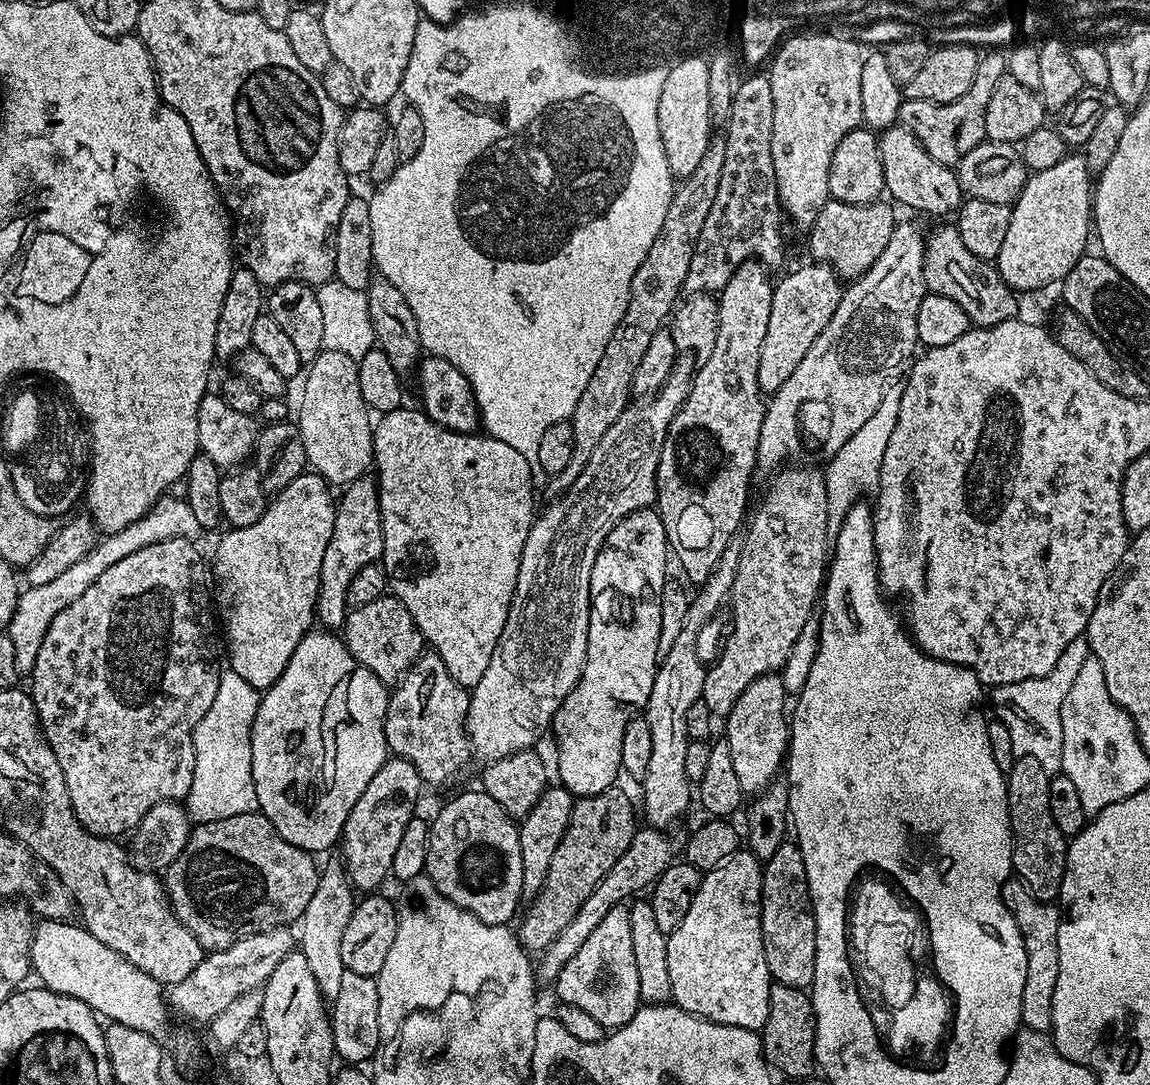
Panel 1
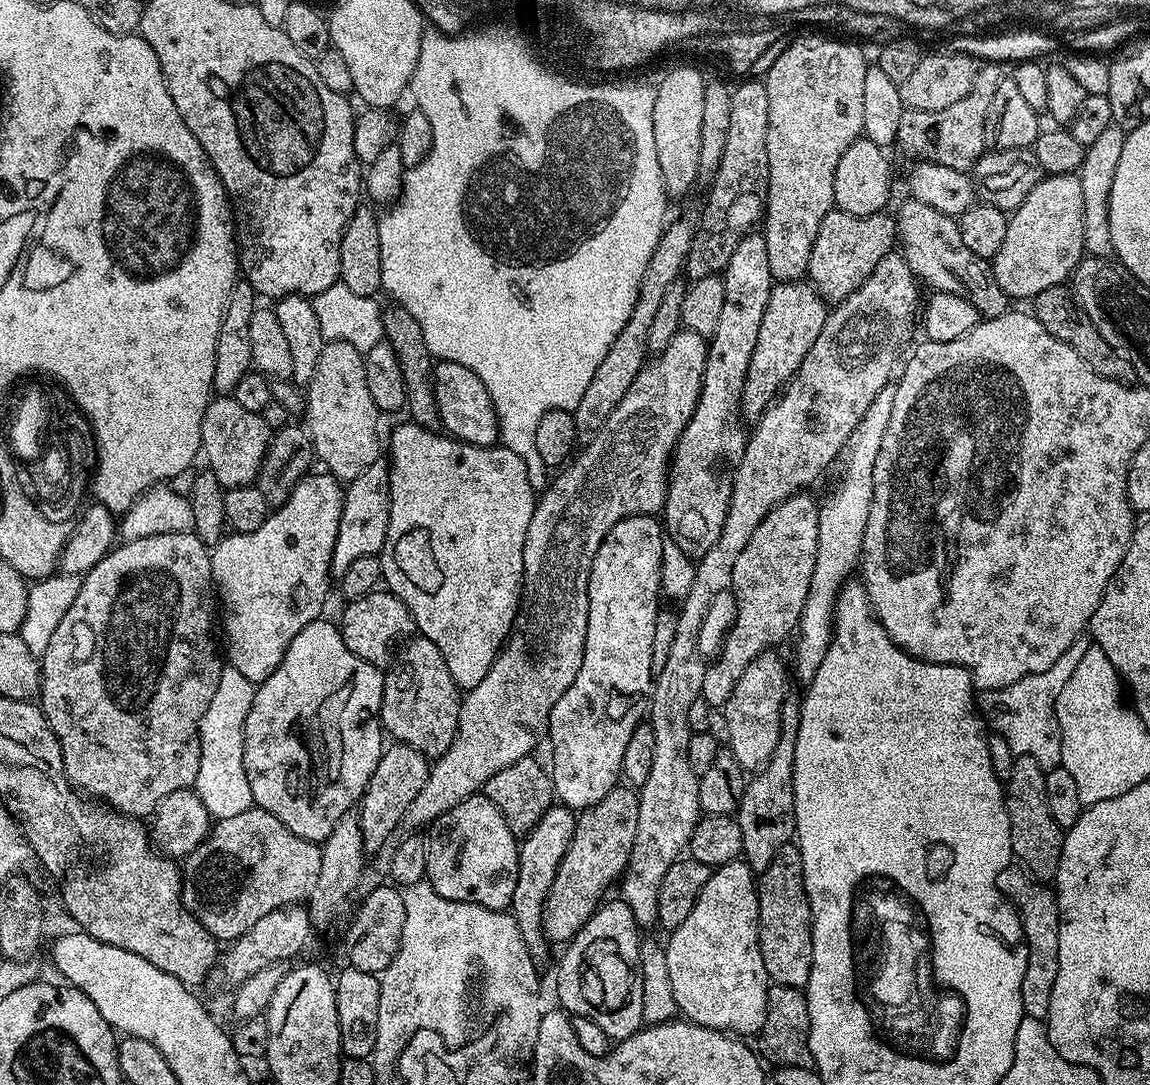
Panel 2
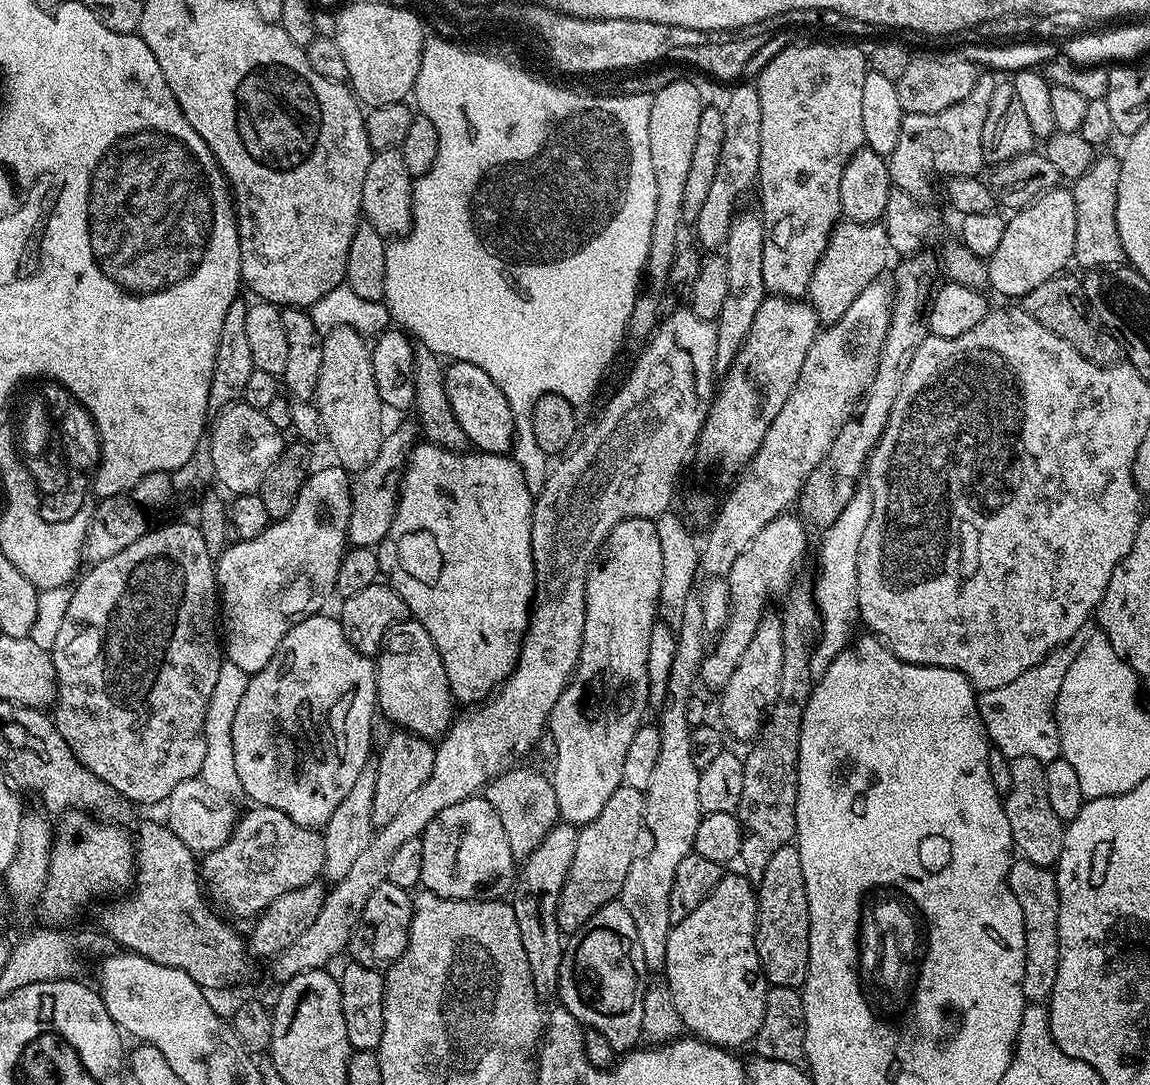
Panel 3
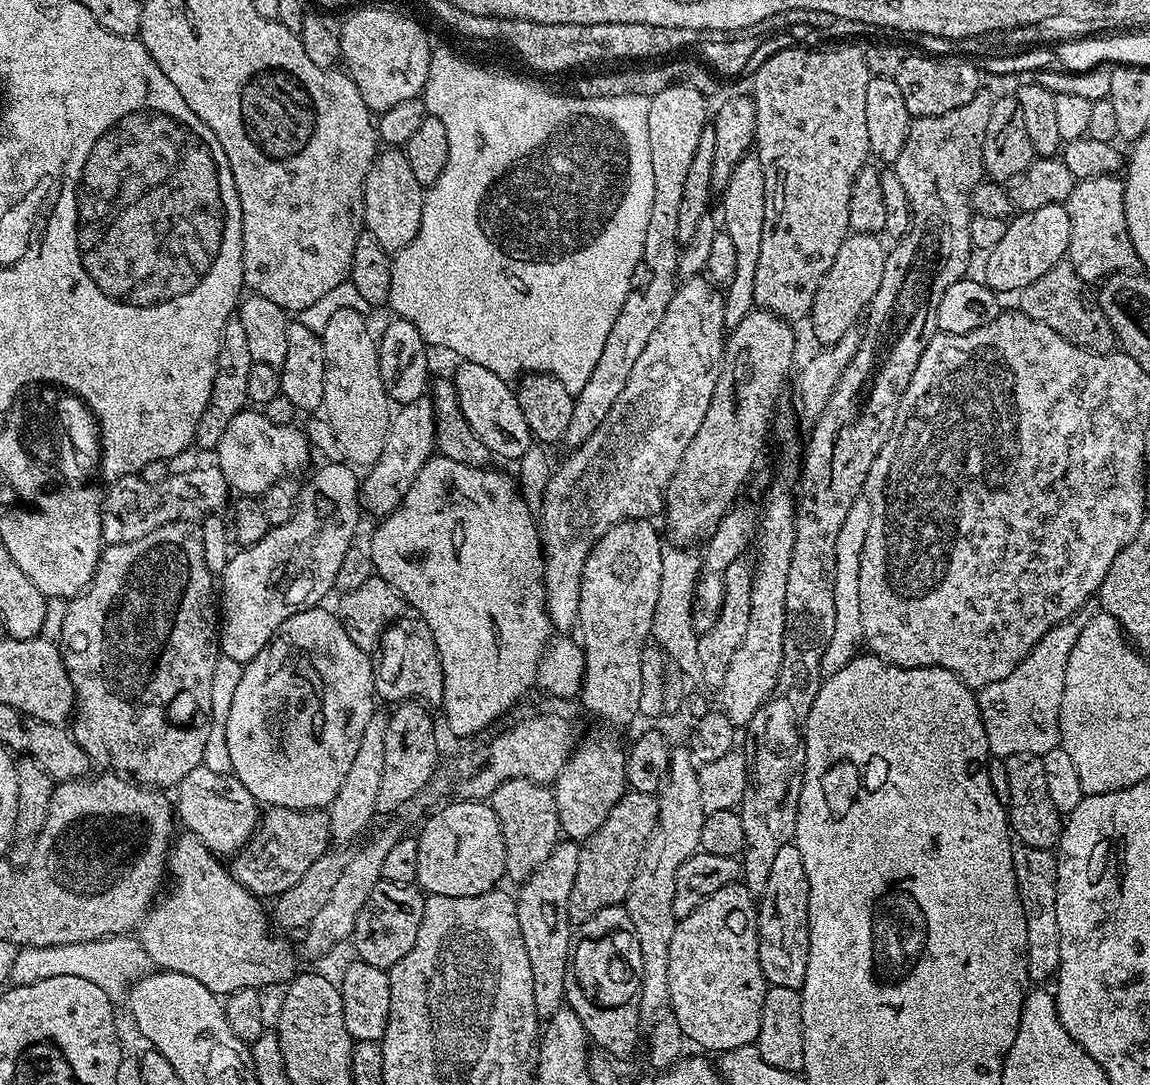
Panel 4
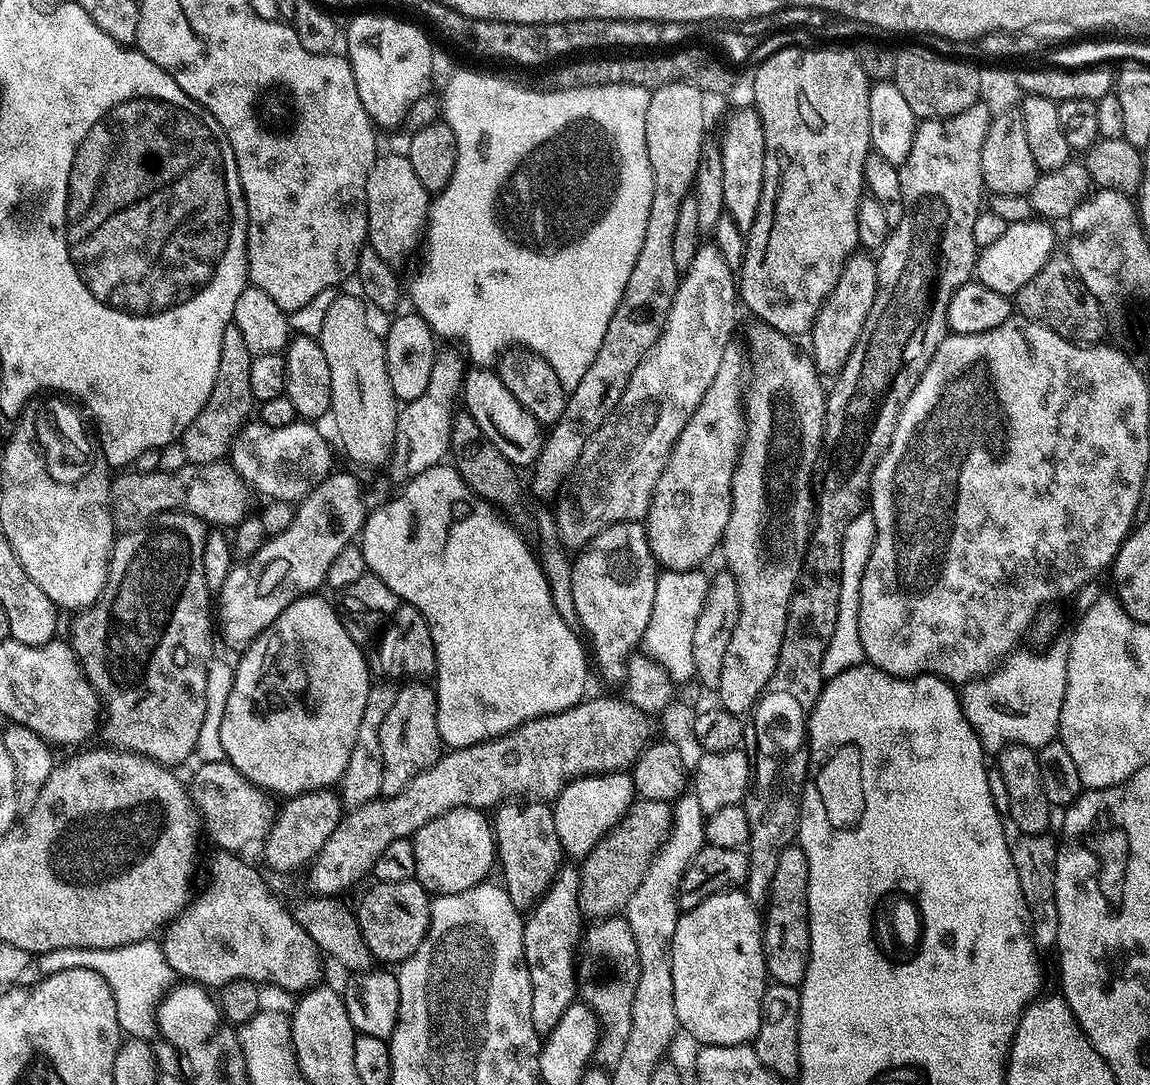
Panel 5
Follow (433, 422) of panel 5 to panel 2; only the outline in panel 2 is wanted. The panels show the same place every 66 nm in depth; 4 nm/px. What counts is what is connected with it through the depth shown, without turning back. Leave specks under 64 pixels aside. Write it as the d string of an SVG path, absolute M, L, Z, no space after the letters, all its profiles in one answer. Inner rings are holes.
M387 459L375 460L358 478L347 481L344 488L342 522L338 522L338 538L334 538L332 555L332 576L339 578L358 562L358 558L379 556L384 550L388 523L390 522L390 482L388 481Z

